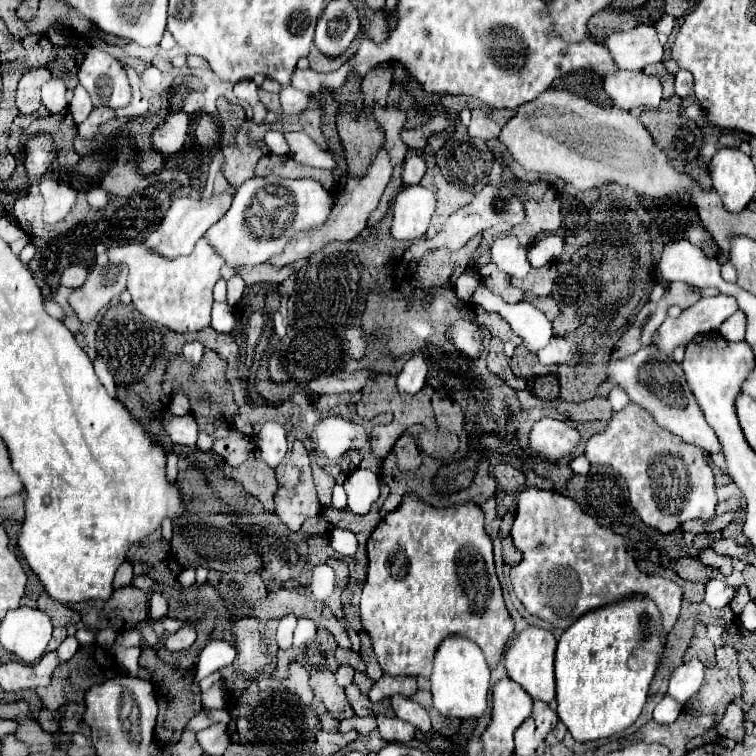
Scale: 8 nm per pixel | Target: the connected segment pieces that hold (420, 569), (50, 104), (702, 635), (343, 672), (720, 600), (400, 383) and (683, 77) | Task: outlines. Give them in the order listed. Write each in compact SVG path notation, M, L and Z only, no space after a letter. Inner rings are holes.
M406 498L400 508L376 526L366 548L370 566L360 598L360 620L384 672L390 676L404 674L428 678L438 646L450 636L462 636L476 642L482 648L488 666L498 666L506 646L516 634L494 572L492 542L484 530L484 514L480 506L458 504L450 508L432 508L428 504L418 504L414 498Z
M52 77L41 88L42 105L52 114L65 112L68 108L68 103L65 98L66 91L67 87L63 80Z
M698 626L696 628L696 638L692 640L692 644L690 644L688 652L686 652L686 658L692 658L692 656L712 658L712 652L714 652L714 646L712 646L712 642L706 636L706 628Z
M340 666L338 672L336 672L336 682L346 688L352 684L352 678L354 678L354 668L352 666Z
M714 578L706 584L702 602L706 602L706 606L710 608L724 608L732 600L732 594L734 594L734 586L726 584L722 578Z
M414 354L402 368L402 372L396 378L396 392L400 394L418 394L422 386L426 384L426 372L428 366L422 358L422 354Z
M678 70L678 74L675 74L675 95L680 98L686 98L690 96L690 90L694 88L694 80L692 80L692 74L688 70Z

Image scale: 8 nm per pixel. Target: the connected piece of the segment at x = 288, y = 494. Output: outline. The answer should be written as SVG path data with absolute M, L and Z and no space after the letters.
M306 468L306 472L300 472L300 480L294 486L294 490L278 488L274 502L276 502L274 512L294 532L300 530L304 520L318 516L322 512L322 506L316 496L310 468Z

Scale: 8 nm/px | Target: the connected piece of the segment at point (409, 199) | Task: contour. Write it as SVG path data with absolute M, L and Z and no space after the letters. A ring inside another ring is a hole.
M416 184L404 188L392 208L392 236L396 240L416 240L428 230L430 216L436 208L434 192Z

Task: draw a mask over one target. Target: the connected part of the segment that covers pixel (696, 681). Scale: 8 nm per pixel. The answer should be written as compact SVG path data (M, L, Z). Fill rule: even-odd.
M698 658L680 664L668 684L668 696L672 696L678 704L686 704L690 696L694 696L704 678L704 664Z

